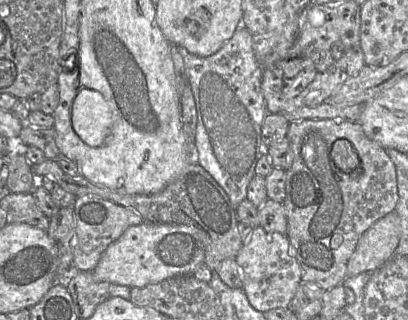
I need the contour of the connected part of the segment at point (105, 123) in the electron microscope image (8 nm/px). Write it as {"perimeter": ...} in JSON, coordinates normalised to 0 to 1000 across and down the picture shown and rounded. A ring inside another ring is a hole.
{"perimeter":[[[199,278],[176,331],[176,397],[199,438],[221,459],[243,459],[270,419],[277,353],[248,291]]]}

